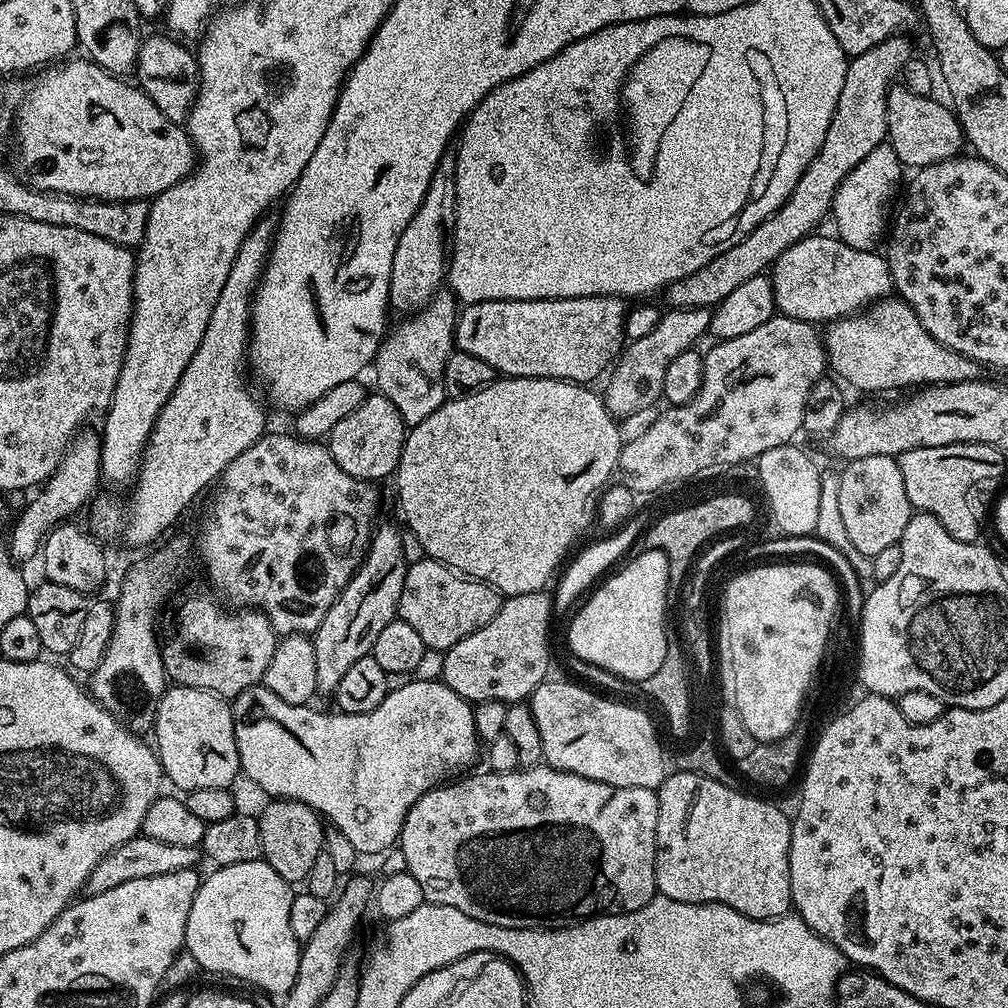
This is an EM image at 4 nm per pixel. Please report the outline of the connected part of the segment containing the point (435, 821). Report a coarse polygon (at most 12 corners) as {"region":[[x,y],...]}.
{"region":[[550,768],[422,794],[427,903],[551,928],[658,895],[653,789]]}

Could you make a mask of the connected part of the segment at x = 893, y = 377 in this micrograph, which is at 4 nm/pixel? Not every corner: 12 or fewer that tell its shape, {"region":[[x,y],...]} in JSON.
{"region":[[899,298],[831,321],[827,367],[849,389],[977,379]]}

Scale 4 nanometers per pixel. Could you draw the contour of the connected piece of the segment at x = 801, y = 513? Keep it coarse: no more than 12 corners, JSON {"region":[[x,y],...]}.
{"region":[[795,443],[758,457],[785,537],[811,537],[821,469]]}

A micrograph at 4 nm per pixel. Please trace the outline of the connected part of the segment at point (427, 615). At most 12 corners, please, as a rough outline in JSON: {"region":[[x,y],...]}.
{"region":[[437,560],[409,563],[398,616],[445,653],[500,593]]}

